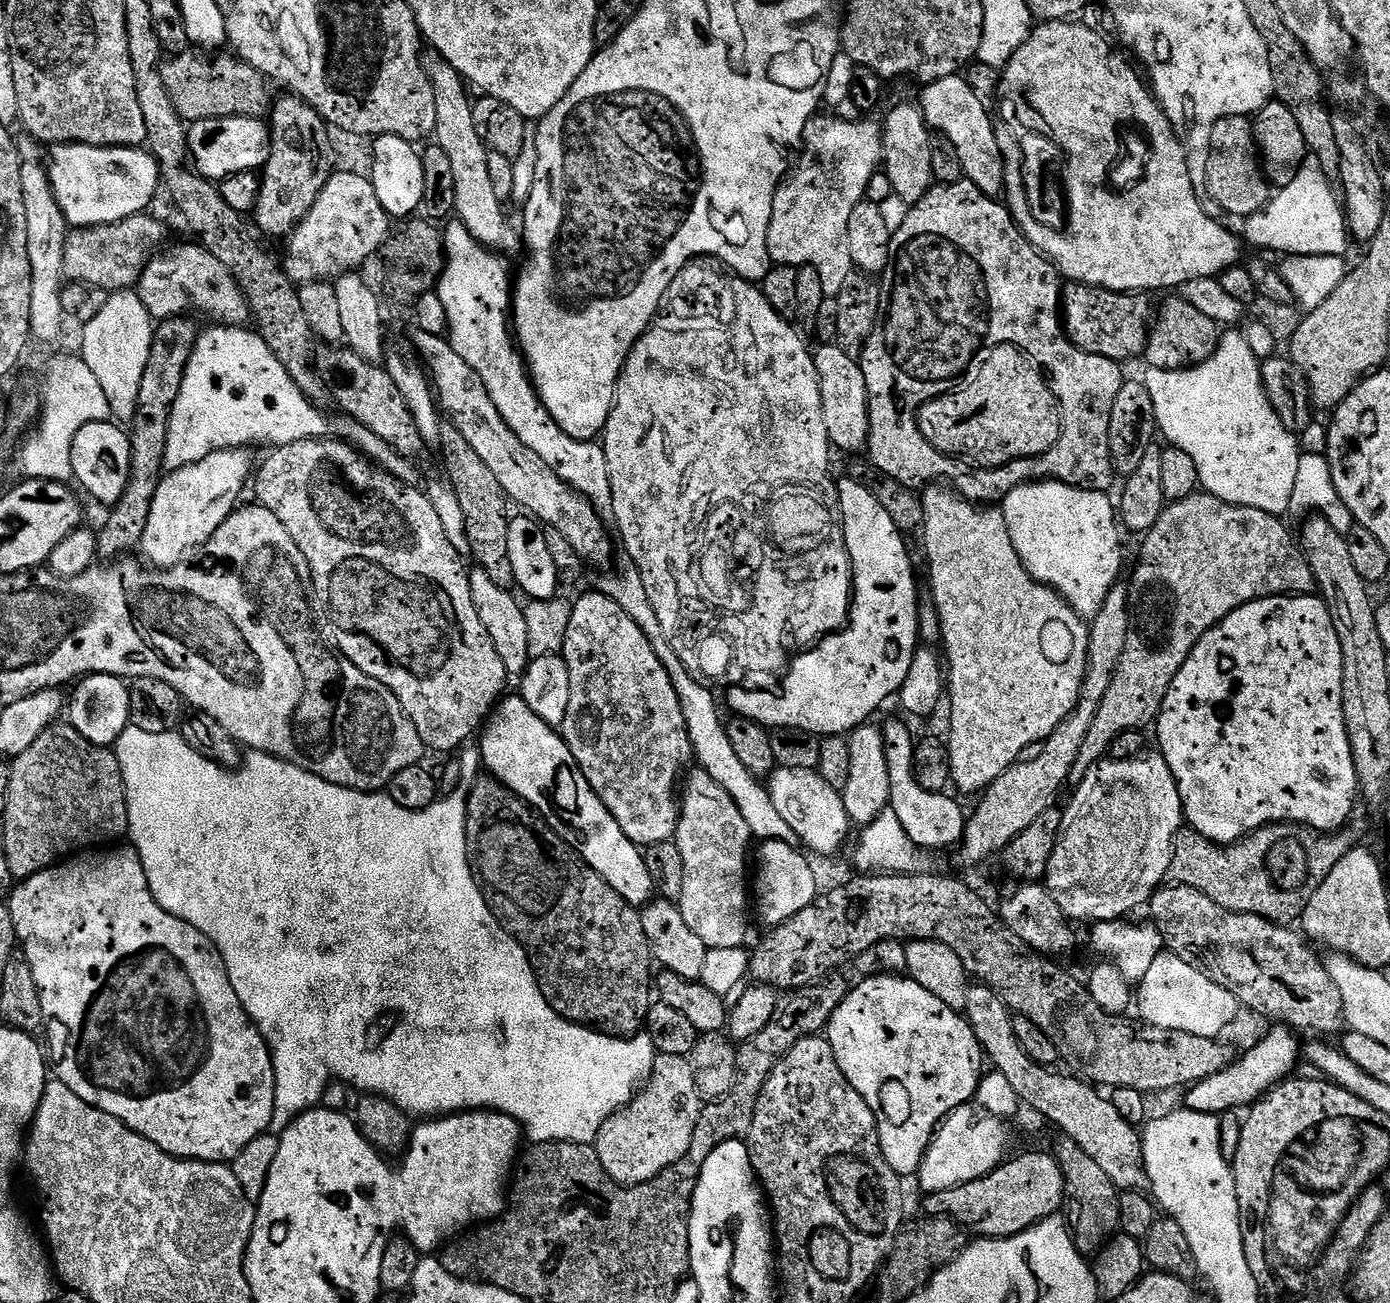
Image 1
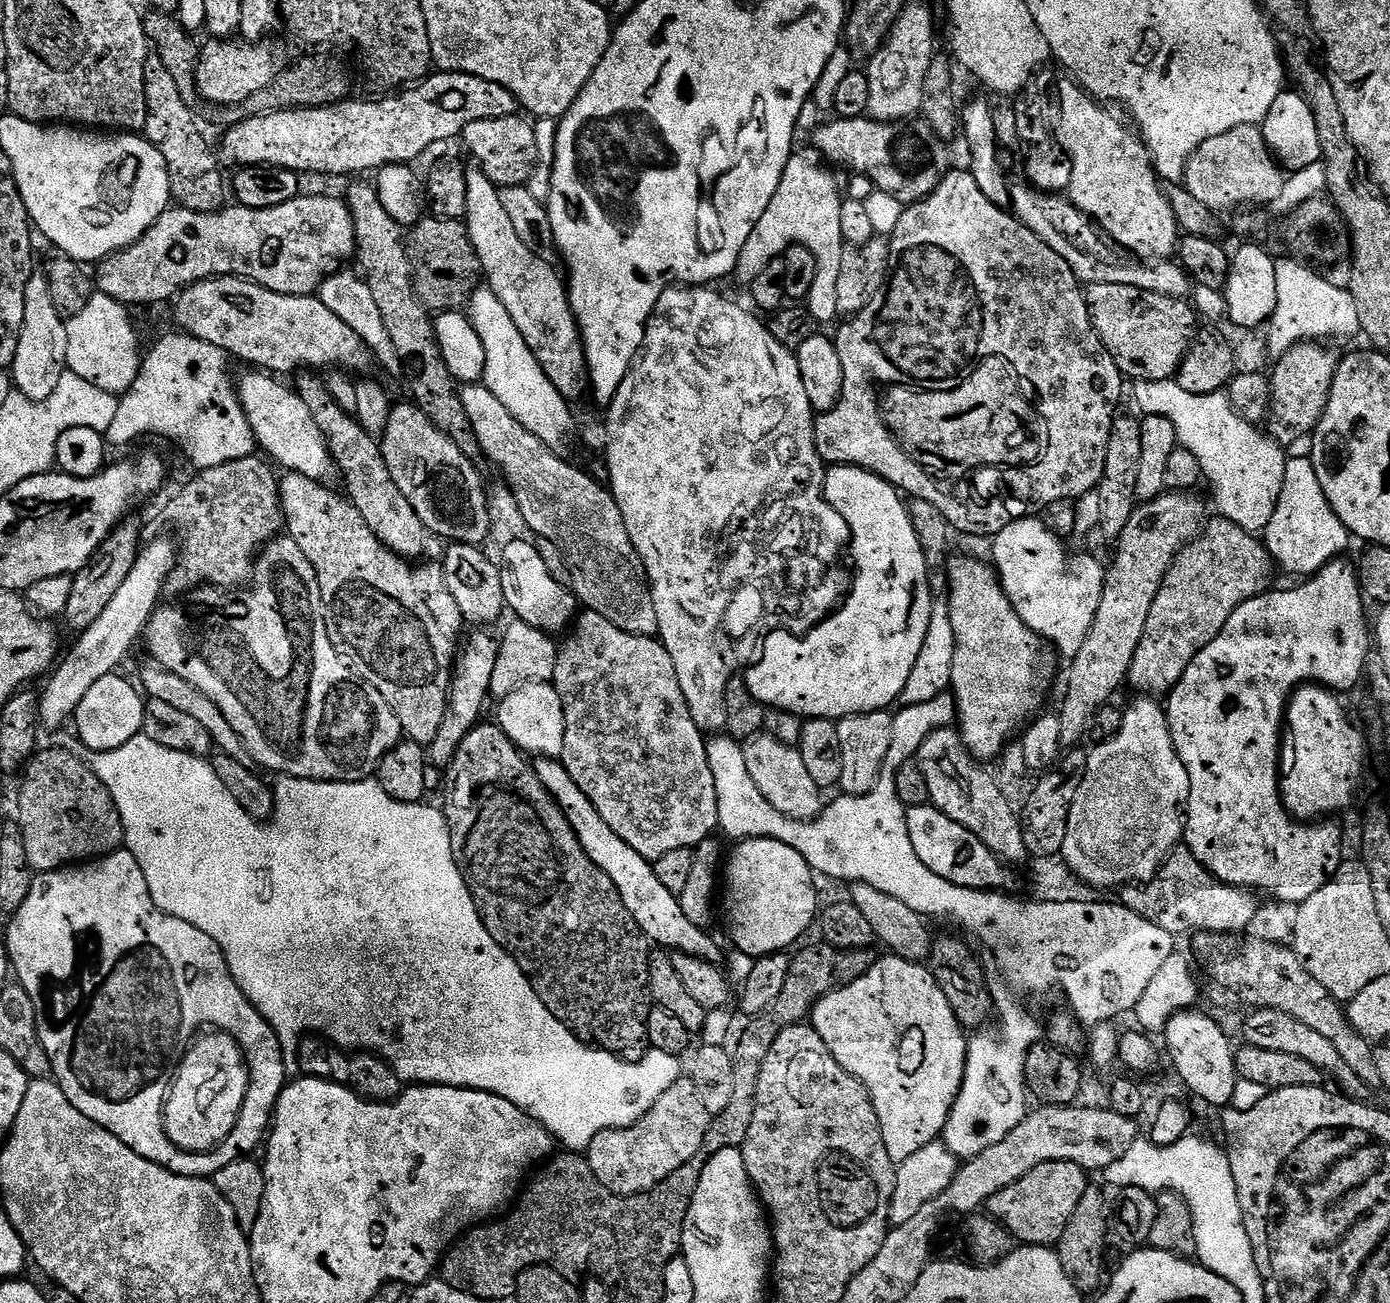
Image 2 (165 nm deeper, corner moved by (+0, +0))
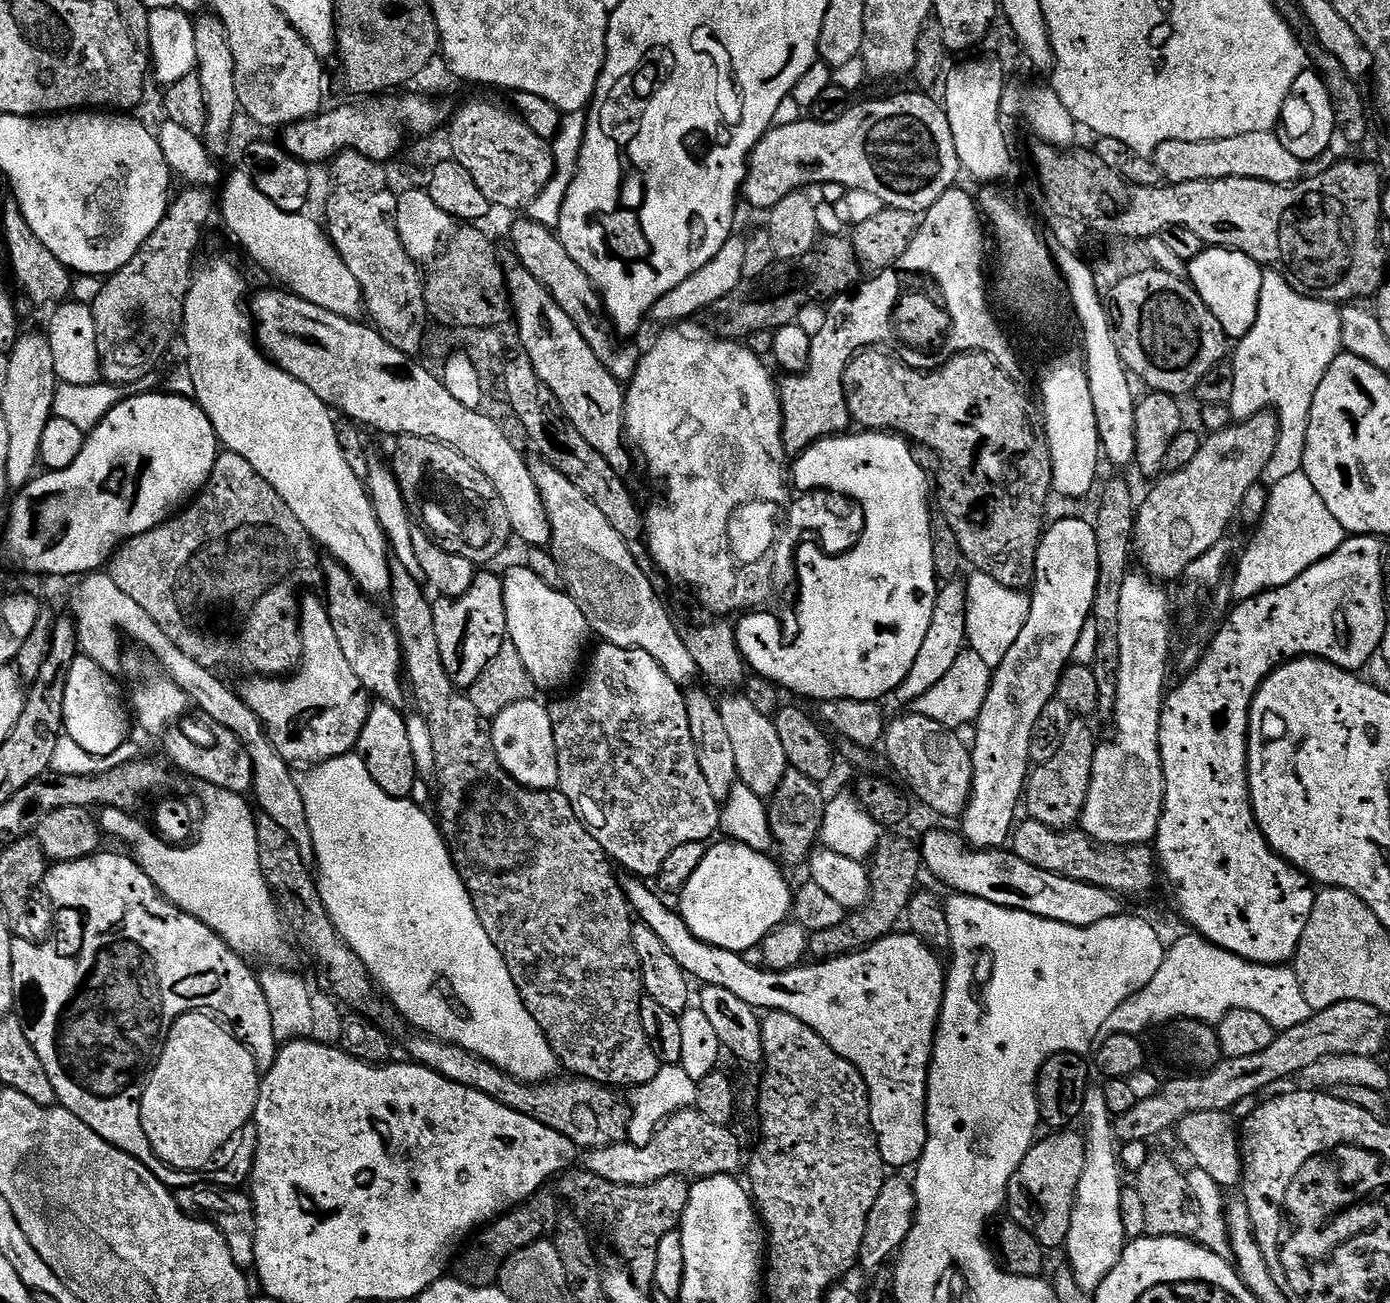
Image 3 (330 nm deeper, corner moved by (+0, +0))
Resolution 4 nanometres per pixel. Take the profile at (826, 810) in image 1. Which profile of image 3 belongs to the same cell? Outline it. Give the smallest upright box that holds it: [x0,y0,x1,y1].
[719,694,790,798]

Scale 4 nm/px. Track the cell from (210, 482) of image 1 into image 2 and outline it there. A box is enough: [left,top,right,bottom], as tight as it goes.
[40,540,177,729]

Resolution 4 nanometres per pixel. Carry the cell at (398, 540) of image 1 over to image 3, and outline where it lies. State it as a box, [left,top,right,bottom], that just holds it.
[322,559,406,705]

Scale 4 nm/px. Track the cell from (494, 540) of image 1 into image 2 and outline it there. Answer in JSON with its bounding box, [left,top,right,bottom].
[346,178,486,466]

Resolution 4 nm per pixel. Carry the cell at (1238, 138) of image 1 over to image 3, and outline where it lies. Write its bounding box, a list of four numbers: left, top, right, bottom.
[1154,131,1305,184]

